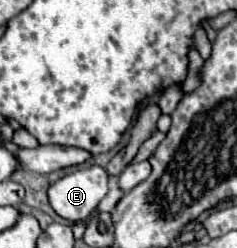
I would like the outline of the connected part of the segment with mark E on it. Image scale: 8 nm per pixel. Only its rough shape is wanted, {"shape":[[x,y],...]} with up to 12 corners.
{"shape":[[82,167],[48,189],[52,209],[86,221],[108,193],[106,169]]}

